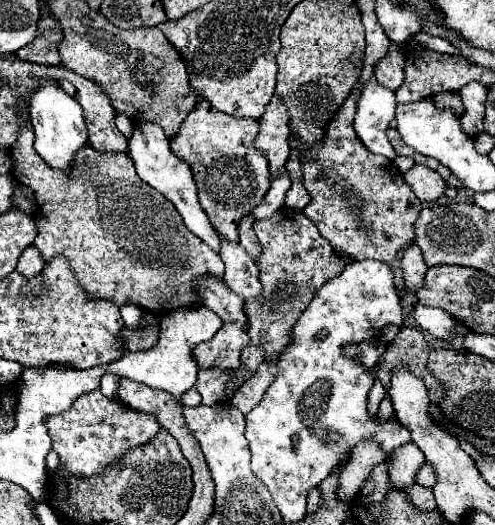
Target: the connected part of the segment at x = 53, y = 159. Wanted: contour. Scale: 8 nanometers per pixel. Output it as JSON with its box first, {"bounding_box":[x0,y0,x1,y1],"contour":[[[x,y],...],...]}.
{"bounding_box":[31,80,89,172],"contour":[[[43,80],[39,86],[41,88],[35,92],[31,100],[31,124],[35,130],[35,150],[53,170],[71,172],[75,154],[89,144],[83,110],[75,98],[67,96],[59,88],[59,84]]]}

